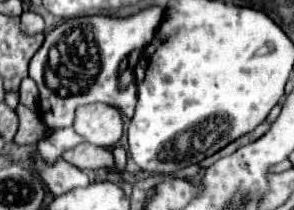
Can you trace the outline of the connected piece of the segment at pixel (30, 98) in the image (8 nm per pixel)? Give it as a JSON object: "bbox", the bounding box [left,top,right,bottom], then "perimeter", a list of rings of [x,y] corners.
{"bbox":[19,77,37,109],"perimeter":[[[25,77],[21,81],[19,93],[21,93],[21,103],[23,105],[27,105],[29,109],[37,109],[37,87],[35,87],[35,83],[33,83],[31,77]]]}

